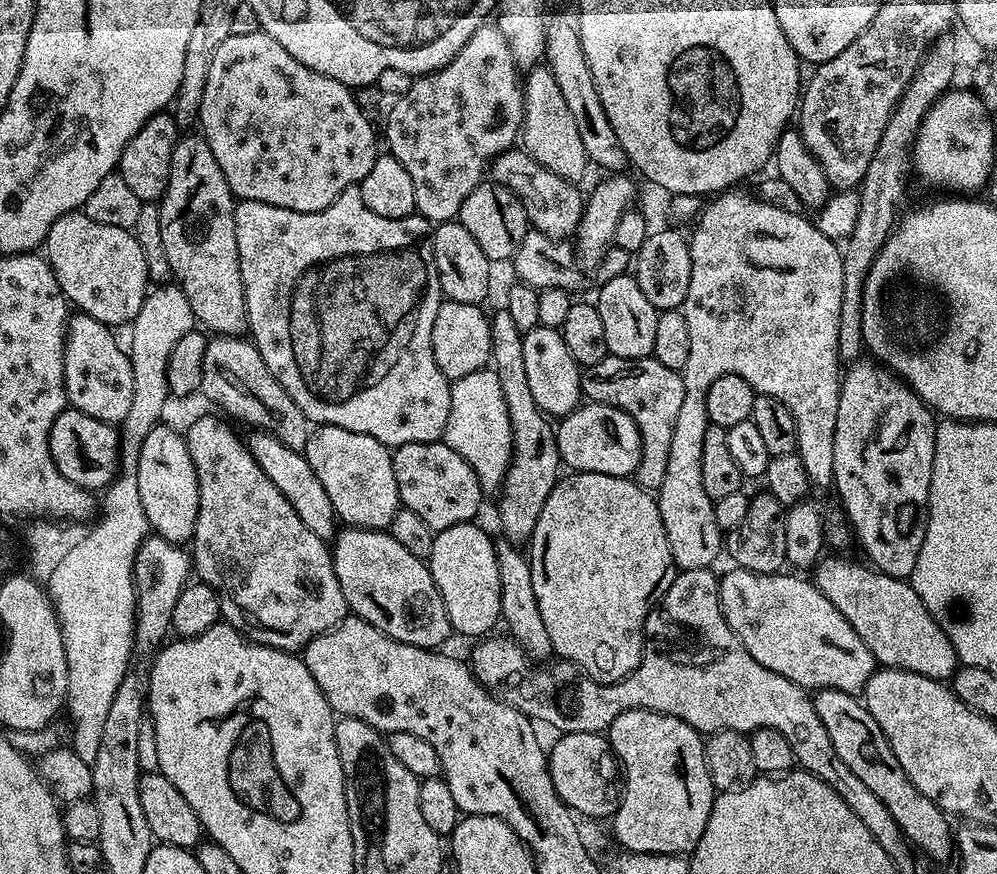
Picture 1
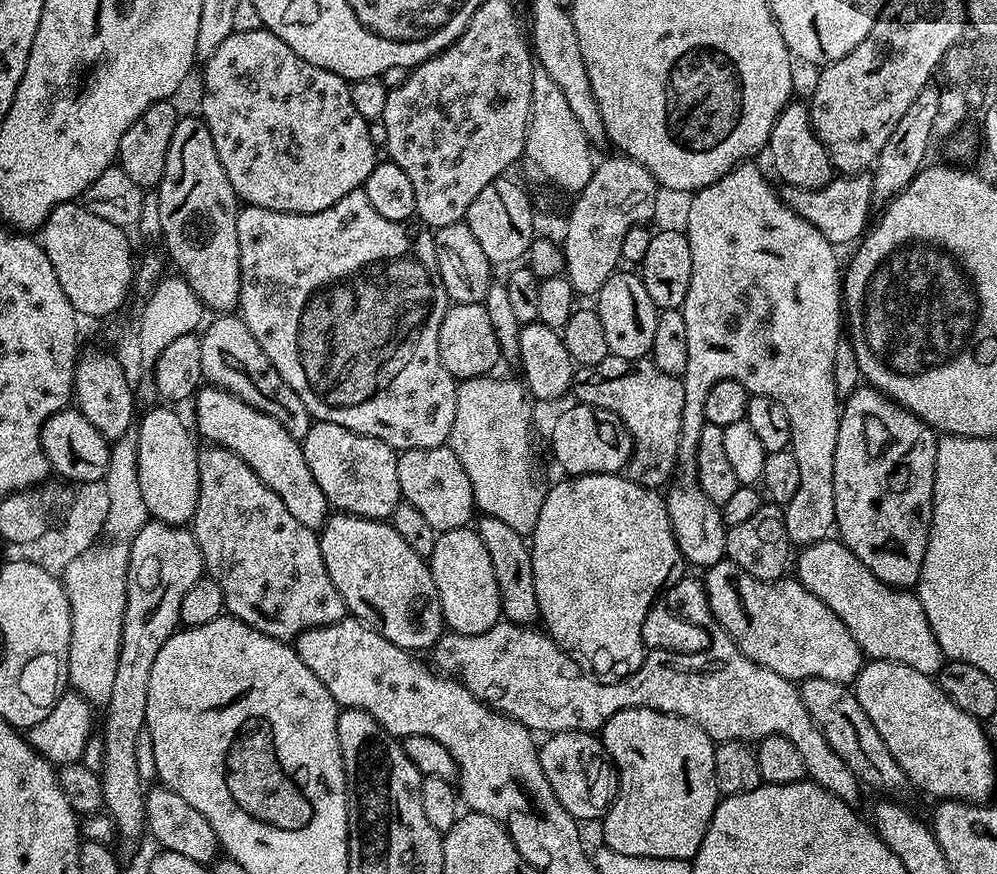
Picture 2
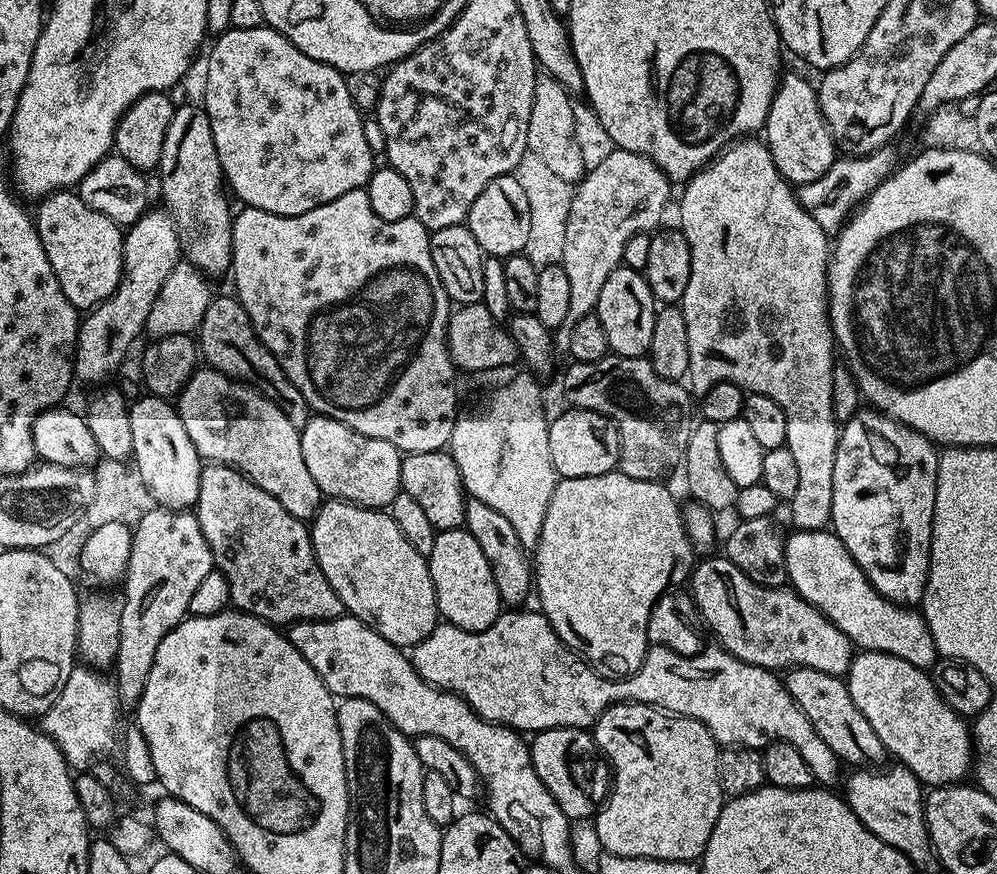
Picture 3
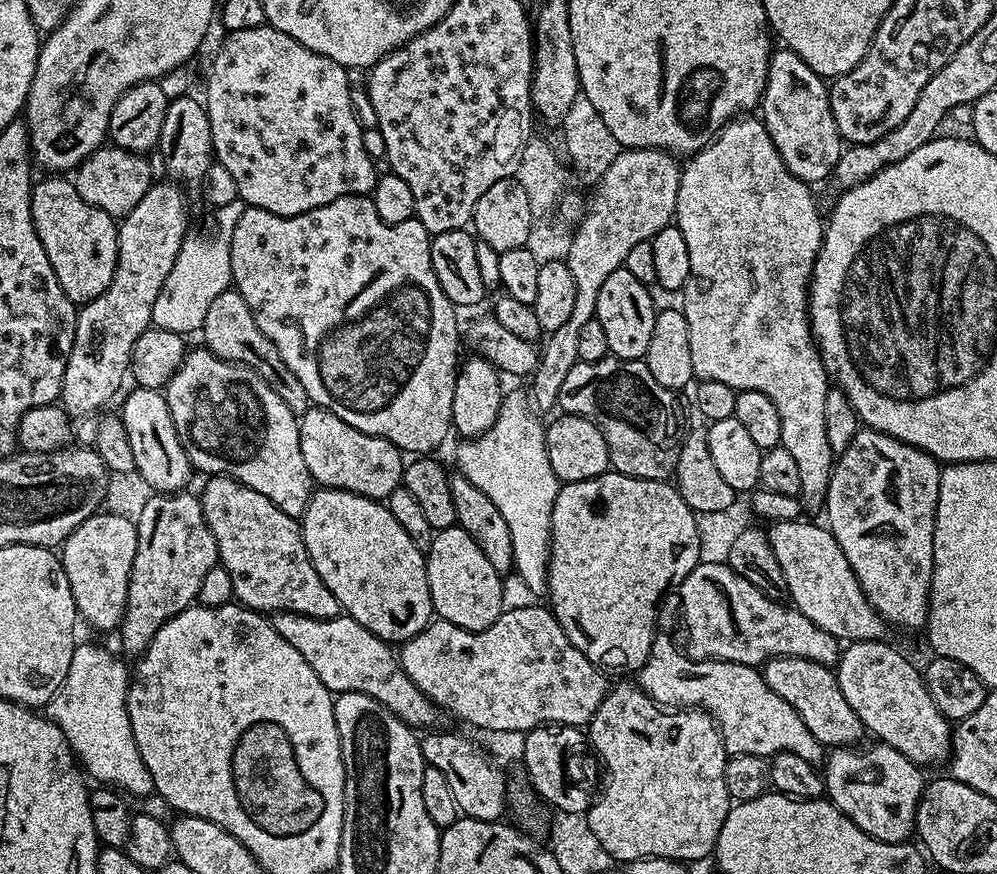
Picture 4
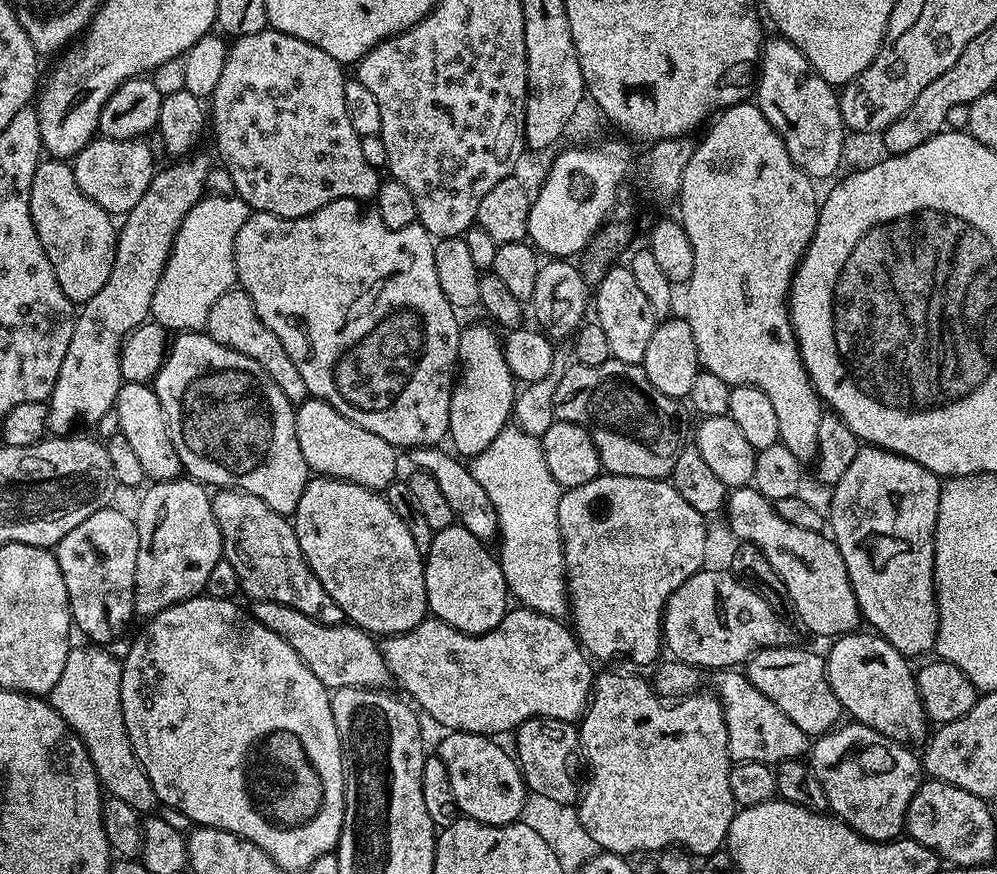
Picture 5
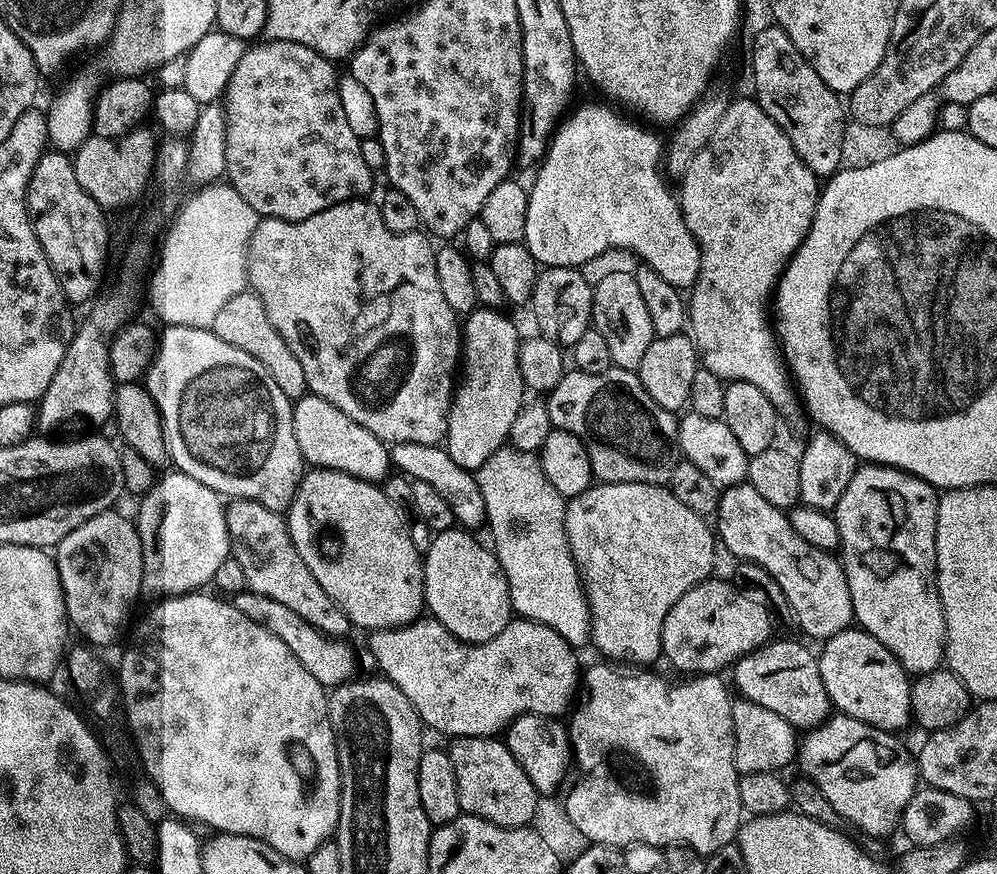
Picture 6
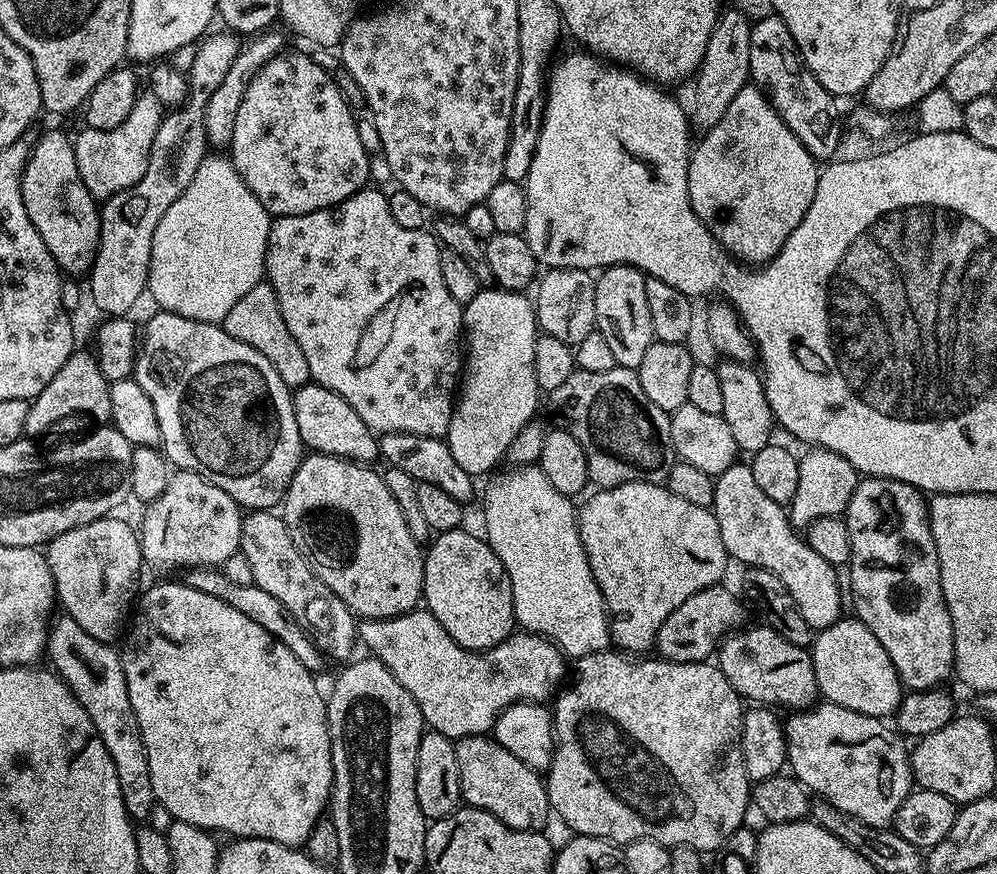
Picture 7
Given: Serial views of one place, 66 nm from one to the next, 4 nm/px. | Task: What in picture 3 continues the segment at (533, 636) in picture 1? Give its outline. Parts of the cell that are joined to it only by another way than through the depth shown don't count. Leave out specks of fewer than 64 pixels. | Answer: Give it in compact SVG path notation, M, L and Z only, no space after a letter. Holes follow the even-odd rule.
M469 499L464 515L464 527L470 534L474 534L474 542L482 550L486 562L490 562L490 570L494 574L494 586L498 586L498 594L501 601L508 606L520 606L524 595L531 593L534 588L534 564L530 559L529 549L518 542L518 534L514 526L510 526L509 520L498 510L486 506L486 502Z

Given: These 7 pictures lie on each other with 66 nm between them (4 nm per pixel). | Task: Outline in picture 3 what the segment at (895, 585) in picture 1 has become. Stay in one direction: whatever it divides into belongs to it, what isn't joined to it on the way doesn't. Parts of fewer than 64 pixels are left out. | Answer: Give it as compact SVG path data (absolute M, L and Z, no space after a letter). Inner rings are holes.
M789 531L784 542L784 561L792 591L830 618L857 649L894 654L894 658L902 658L902 662L925 670L936 663L938 653L934 638L923 615L915 607L895 604L878 594L835 532Z

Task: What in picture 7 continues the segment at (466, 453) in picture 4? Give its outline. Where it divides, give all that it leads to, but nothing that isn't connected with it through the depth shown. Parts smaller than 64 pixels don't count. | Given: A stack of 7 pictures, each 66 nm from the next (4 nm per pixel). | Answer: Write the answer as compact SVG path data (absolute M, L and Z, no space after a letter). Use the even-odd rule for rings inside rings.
M516 466L508 471L512 472L493 475L492 485L484 492L484 528L488 531L488 545L498 554L510 578L517 625L533 636L545 636L568 658L605 651L612 644L608 608L582 546L578 508L573 497L561 494L538 466Z

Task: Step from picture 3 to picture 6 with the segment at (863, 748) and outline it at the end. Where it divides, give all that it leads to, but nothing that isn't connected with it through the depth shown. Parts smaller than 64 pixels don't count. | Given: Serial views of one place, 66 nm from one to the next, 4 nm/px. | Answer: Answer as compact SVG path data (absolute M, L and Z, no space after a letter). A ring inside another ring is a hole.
M769 639L767 644L760 648L753 649L752 652L745 653L736 661L731 669L732 676L736 679L735 691L741 697L758 706L766 706L766 710L774 710L778 718L786 718L792 727L797 730L811 730L823 724L833 711L832 700L826 694L826 686L822 682L820 673L820 662L815 651L811 652L804 644L799 644L796 640L776 640Z

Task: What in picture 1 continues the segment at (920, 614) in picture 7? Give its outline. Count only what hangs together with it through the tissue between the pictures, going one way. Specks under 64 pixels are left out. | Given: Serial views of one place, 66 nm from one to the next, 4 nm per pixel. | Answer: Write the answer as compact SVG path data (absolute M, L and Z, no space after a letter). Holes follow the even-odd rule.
M857 362L847 369L840 382L840 397L838 398L838 426L834 430L834 474L832 483L834 492L840 495L840 504L844 507L847 523L854 533L854 540L860 543L865 552L867 563L878 572L885 572L888 576L901 578L911 577L914 562L918 562L918 550L922 550L922 538L926 538L926 522L928 521L928 495L930 494L930 470L934 470L934 438L936 437L937 417L914 394L911 388L900 377L875 363Z

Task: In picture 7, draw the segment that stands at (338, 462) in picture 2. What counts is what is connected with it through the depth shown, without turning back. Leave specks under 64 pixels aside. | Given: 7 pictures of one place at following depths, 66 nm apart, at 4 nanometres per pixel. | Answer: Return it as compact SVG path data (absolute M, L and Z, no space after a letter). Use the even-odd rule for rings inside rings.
M309 382L295 389L292 397L294 422L298 422L298 434L305 449L321 452L327 456L340 456L344 460L355 460L357 464L375 461L380 454L377 433L354 414L354 406L346 402L334 390L326 390L321 384Z

